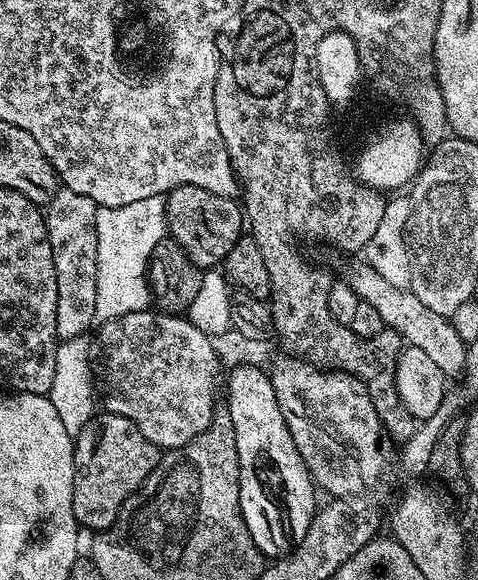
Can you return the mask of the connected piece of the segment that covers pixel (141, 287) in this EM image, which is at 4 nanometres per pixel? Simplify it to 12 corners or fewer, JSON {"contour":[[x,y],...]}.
{"contour":[[166,198],[97,207],[100,322],[144,312]]}

